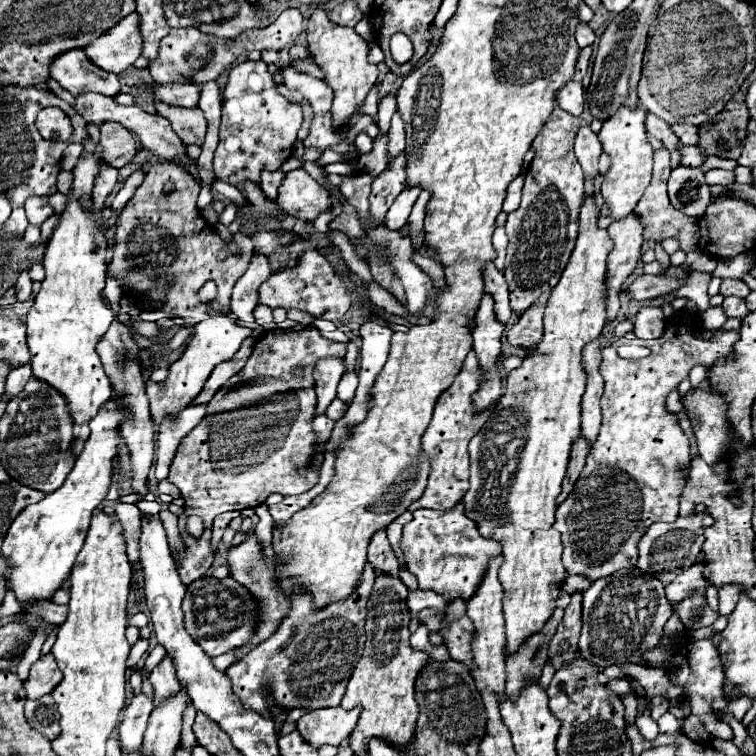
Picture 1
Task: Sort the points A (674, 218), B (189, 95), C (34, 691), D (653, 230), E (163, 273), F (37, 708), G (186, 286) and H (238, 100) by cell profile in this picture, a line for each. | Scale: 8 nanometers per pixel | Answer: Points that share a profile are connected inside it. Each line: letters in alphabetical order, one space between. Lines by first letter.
A D
B
C
E G
F
H

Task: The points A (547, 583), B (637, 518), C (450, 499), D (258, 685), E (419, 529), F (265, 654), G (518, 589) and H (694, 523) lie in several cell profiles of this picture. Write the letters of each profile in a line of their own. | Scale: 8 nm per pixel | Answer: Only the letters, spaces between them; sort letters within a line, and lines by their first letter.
A G
B
C
D F
E
H

